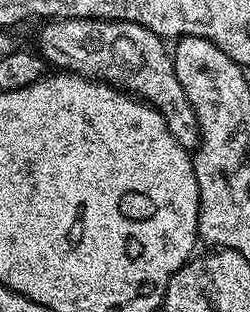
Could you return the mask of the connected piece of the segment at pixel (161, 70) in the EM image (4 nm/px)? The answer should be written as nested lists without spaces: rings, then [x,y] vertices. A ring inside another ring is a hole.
[[[62,17],[46,20],[44,25],[37,35],[35,49],[48,64],[50,61],[58,70],[68,70],[70,45],[81,60],[81,66],[75,69],[80,77],[92,77],[94,81],[104,81],[132,93],[157,110],[184,149],[193,151],[200,145],[199,119],[195,107],[191,107],[191,99],[187,99],[187,91],[183,91],[183,83],[179,83],[179,75],[175,75],[173,54],[166,38],[139,23],[104,21],[98,17]]]

